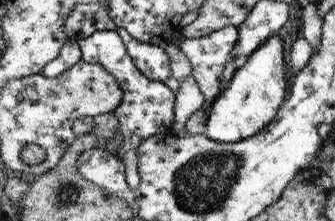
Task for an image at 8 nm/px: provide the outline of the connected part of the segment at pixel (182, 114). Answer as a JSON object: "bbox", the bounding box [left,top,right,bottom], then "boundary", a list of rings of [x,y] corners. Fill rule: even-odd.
{"bbox":[168,75,206,135],"boundary":[[[190,75],[184,81],[180,81],[180,84],[178,93],[176,93],[176,117],[168,131],[168,133],[177,135],[184,132],[188,119],[201,106],[206,105],[205,95],[199,89],[198,82],[194,79],[194,76]]]}

